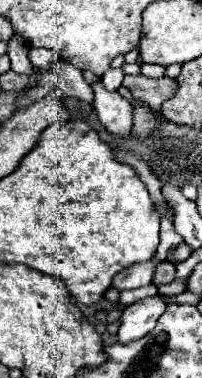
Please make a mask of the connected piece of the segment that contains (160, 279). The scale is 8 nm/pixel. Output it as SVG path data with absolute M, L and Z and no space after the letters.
M170 261L158 263L156 265L156 273L154 273L154 285L160 287L160 285L166 285L166 283L174 281L174 273L176 273L174 263L170 263Z

